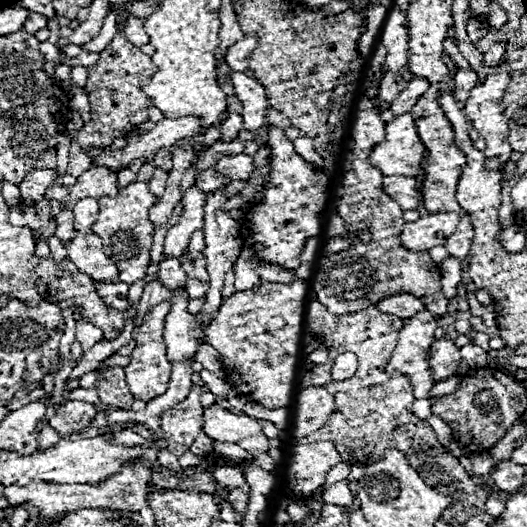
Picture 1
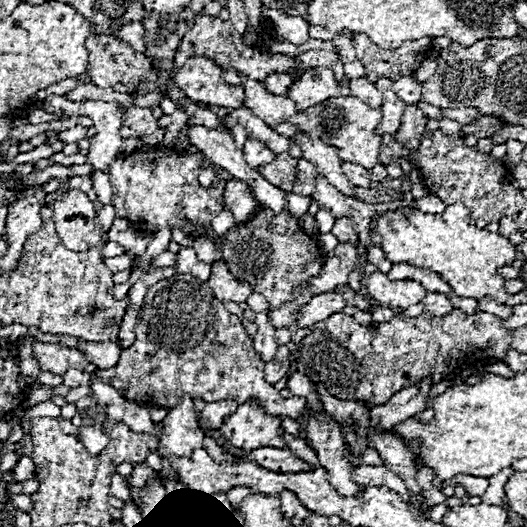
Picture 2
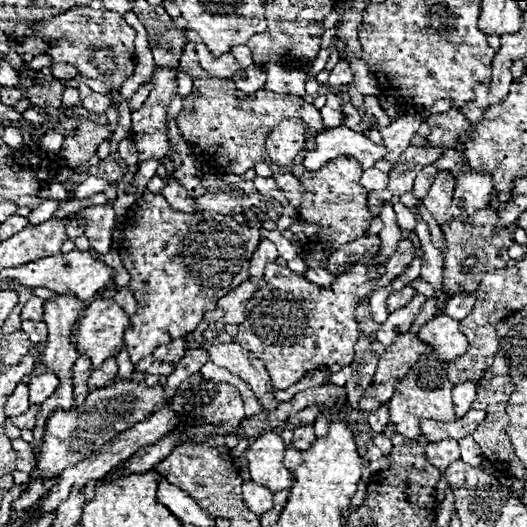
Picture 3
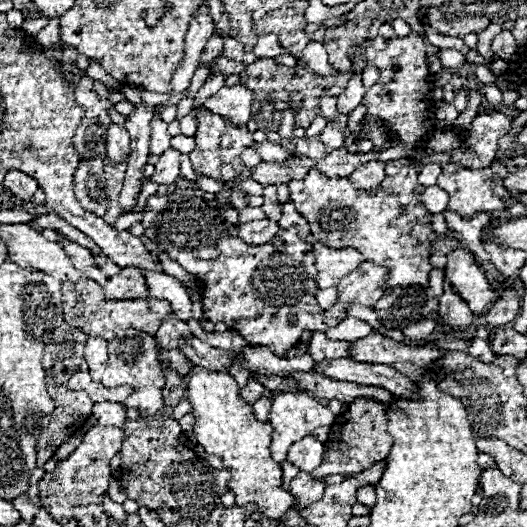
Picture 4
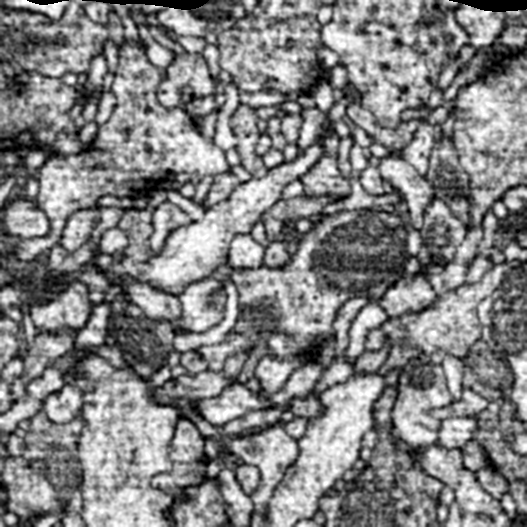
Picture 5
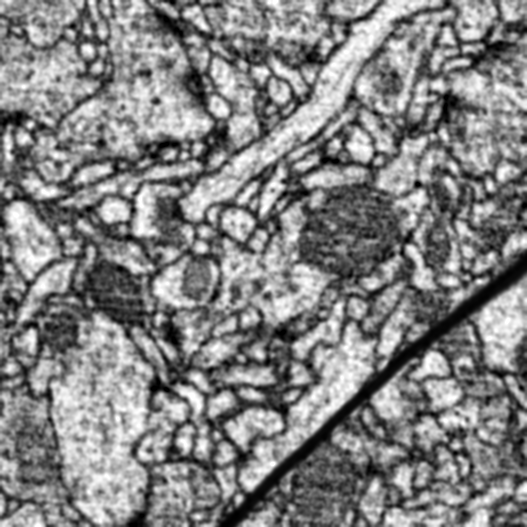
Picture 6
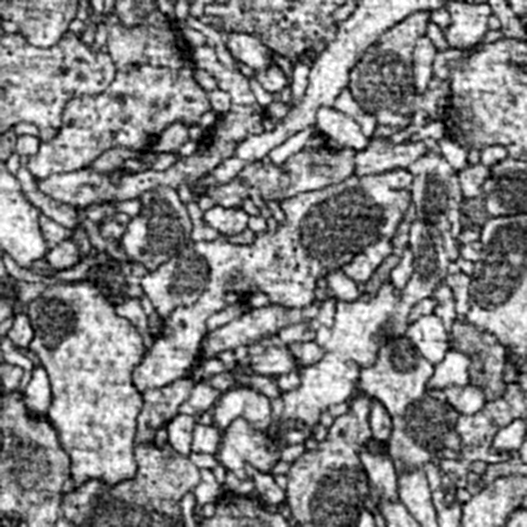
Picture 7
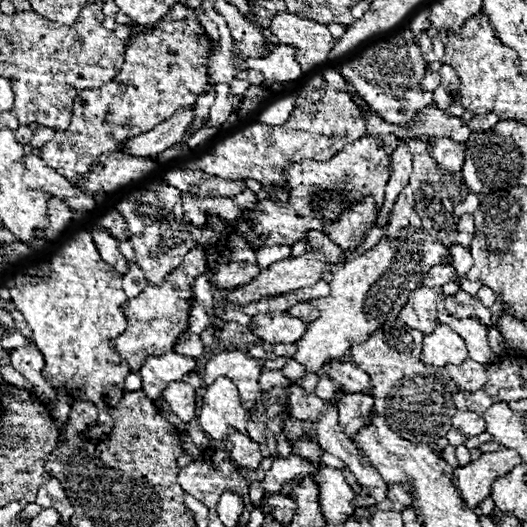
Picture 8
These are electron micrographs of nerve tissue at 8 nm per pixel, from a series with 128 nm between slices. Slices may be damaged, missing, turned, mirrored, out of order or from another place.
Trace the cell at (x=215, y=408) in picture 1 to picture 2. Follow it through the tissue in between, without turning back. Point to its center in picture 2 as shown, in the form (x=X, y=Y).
(x=109, y=118)

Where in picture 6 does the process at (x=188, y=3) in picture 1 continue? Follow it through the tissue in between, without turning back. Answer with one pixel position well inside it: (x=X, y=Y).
(x=341, y=370)

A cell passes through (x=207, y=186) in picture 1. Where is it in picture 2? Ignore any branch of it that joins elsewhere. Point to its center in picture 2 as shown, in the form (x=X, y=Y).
(x=343, y=229)

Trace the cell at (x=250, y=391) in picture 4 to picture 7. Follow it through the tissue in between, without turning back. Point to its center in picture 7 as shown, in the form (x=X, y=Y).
(x=306, y=354)

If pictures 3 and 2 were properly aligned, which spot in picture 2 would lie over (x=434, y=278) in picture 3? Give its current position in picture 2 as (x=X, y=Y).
(x=236, y=99)

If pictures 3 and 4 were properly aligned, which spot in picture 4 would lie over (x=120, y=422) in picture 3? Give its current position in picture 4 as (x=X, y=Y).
(x=440, y=381)

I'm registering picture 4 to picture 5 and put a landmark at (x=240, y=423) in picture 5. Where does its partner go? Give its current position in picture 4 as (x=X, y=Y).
(x=312, y=389)

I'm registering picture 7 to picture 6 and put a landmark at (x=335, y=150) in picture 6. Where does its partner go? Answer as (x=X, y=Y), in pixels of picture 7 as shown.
(x=330, y=145)

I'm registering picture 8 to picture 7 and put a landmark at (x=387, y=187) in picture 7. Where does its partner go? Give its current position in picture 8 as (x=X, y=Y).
(x=379, y=159)

